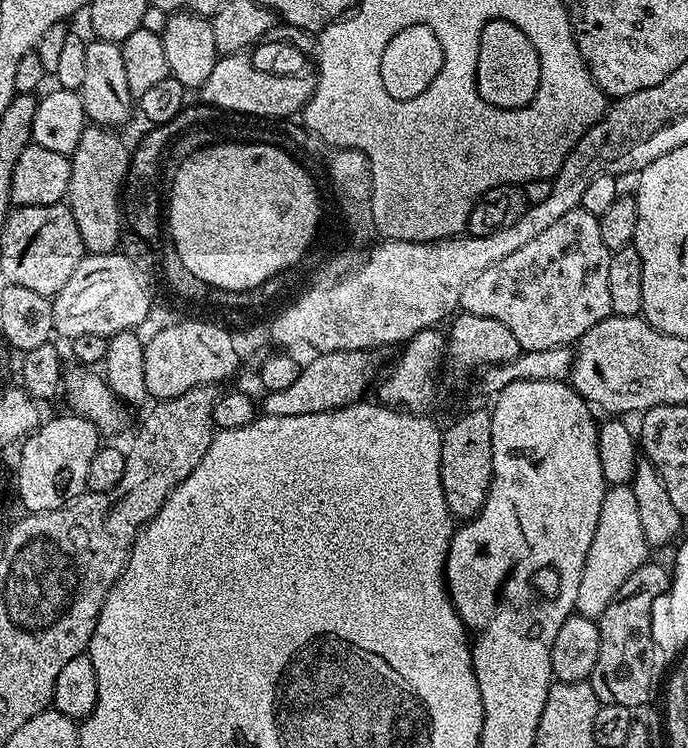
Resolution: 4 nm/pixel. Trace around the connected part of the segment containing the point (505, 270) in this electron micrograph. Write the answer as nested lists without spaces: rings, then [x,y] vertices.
[[[575,208],[558,222],[553,222],[543,234],[538,234],[526,242],[526,246],[514,250],[514,254],[506,254],[500,262],[494,262],[482,270],[466,286],[462,286],[460,308],[467,315],[494,318],[494,322],[502,322],[510,334],[518,341],[521,352],[530,350],[550,350],[575,345],[598,322],[612,315],[610,306],[610,258],[606,242],[602,242],[600,217],[590,214],[584,208]]]

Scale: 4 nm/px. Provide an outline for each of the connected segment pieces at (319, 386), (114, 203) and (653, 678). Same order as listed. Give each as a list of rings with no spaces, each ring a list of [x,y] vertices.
[[[372,350],[322,352],[313,355],[311,357],[313,360],[301,367],[297,380],[287,390],[274,390],[263,397],[265,399],[264,404],[262,400],[263,415],[318,414],[363,401],[364,391],[368,387],[371,389],[377,379],[376,371],[380,368],[380,360],[376,356],[379,355]]]
[[[85,127],[82,138],[78,138],[78,146],[70,157],[72,169],[66,203],[74,214],[74,222],[78,222],[78,234],[82,234],[82,242],[89,253],[110,252],[120,243],[120,198],[124,175],[128,172],[130,148],[116,136],[119,135],[110,128]]]
[[[645,562],[641,568],[634,570],[634,574],[630,574],[630,578],[626,578],[626,582],[622,582],[613,600],[598,619],[598,662],[594,662],[590,683],[601,704],[617,704],[639,710],[655,696],[657,699],[662,673],[654,666],[657,649],[651,633],[651,607],[659,595],[667,592],[672,584],[672,577],[667,567],[664,569],[662,565],[652,563]]]

